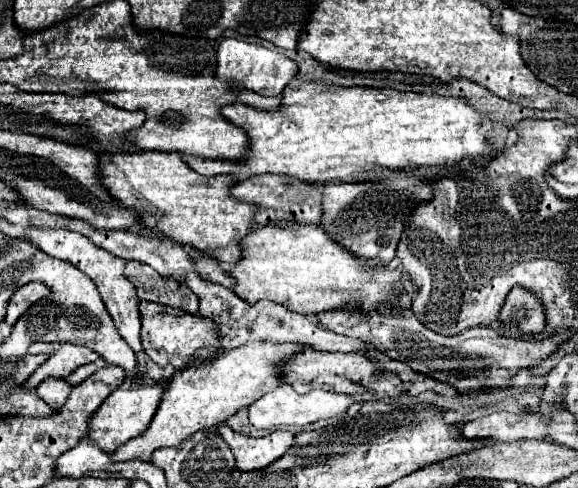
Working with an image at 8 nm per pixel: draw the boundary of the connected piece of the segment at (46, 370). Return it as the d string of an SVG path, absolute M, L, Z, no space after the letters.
M60 343L58 349L50 355L50 359L44 365L40 365L26 379L26 387L36 387L46 377L66 377L76 367L86 365L86 363L88 363L88 349L86 347L72 345L72 343Z

